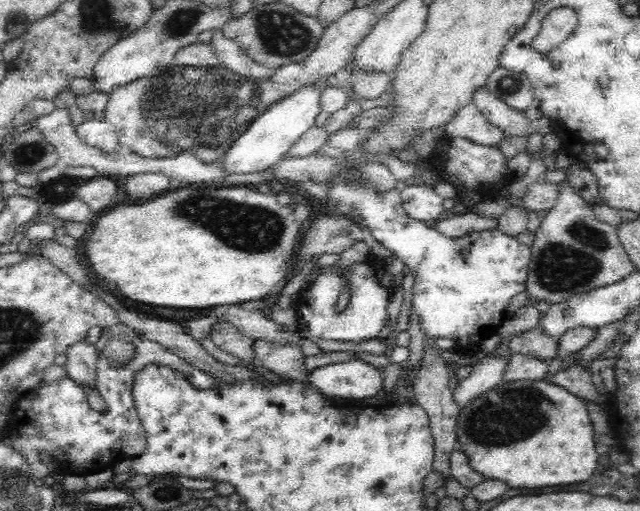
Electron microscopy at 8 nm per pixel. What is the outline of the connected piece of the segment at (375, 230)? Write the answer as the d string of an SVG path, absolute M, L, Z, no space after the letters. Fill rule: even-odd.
M353 162L351 171L339 175L339 179L327 179L326 201L333 204L341 212L357 218L357 223L375 238L377 243L387 247L392 255L404 263L414 277L412 292L412 312L419 316L421 329L433 337L447 337L455 339L461 351L471 351L473 347L482 345L483 341L493 334L497 334L503 321L507 318L505 311L513 295L525 291L527 283L527 265L531 257L528 246L522 235L509 237L497 228L473 232L458 238L448 238L441 232L427 226L426 222L417 221L408 216L402 206L400 191L393 189L376 189L364 179L358 179L361 163ZM468 249L468 256L461 256L461 251Z

